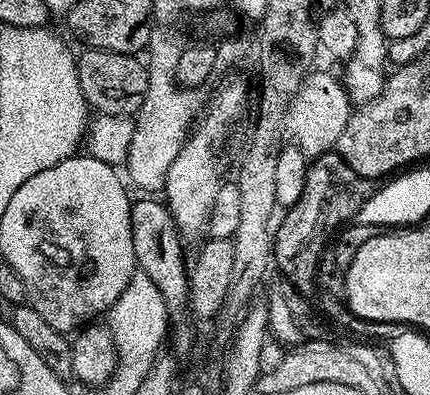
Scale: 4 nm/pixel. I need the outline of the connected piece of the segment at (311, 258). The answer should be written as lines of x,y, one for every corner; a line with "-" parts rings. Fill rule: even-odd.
335,150
315,156
309,162
306,185
302,185
302,197
298,197
298,201
294,201
294,205
281,214
284,215
281,219
279,216
272,241
275,270
277,267
280,270
277,272
283,279
290,281
298,293
315,296
315,291
318,291
320,257
329,246
333,238
331,235
357,218
359,210
377,188
373,180
354,173
354,169
350,169
350,165
346,165
346,161

